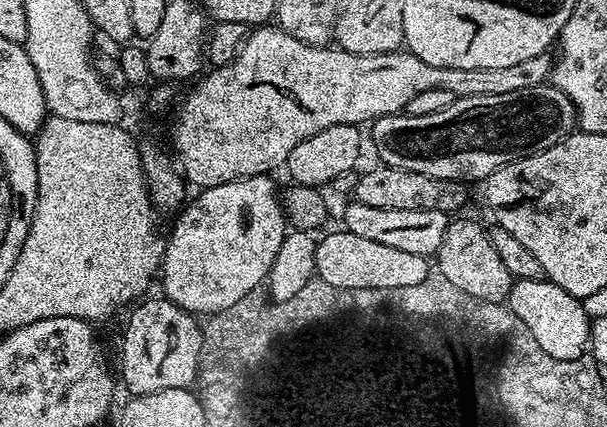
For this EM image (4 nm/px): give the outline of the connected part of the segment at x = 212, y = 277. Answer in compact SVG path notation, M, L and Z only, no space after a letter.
M257 175L256 177L248 177L247 179L237 179L236 181L228 181L224 185L216 185L215 187L207 187L197 192L198 196L191 198L186 206L182 208L178 219L174 223L174 228L170 231L170 236L165 236L166 252L162 255L162 266L160 268L160 283L162 279L161 294L170 302L175 303L180 309L189 311L195 317L209 317L218 315L224 309L228 309L232 305L236 305L236 301L240 301L245 295L257 292L258 287L267 282L270 270L272 269L272 261L276 261L276 253L280 253L280 245L284 241L288 230L288 216L284 210L283 204L280 202L280 191L274 188L273 178L270 175Z

